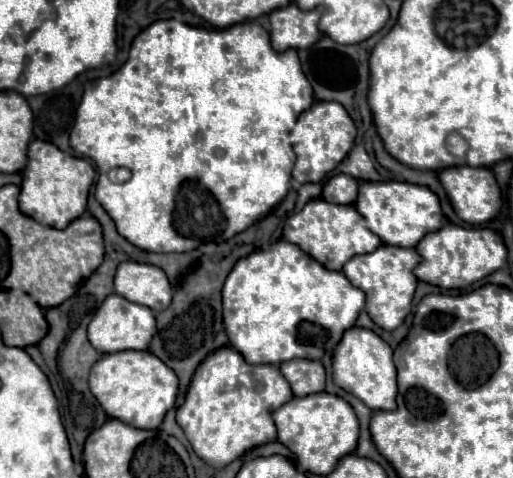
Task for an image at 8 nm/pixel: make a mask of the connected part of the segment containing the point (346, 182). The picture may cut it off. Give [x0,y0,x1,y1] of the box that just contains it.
[322,174,358,204]

